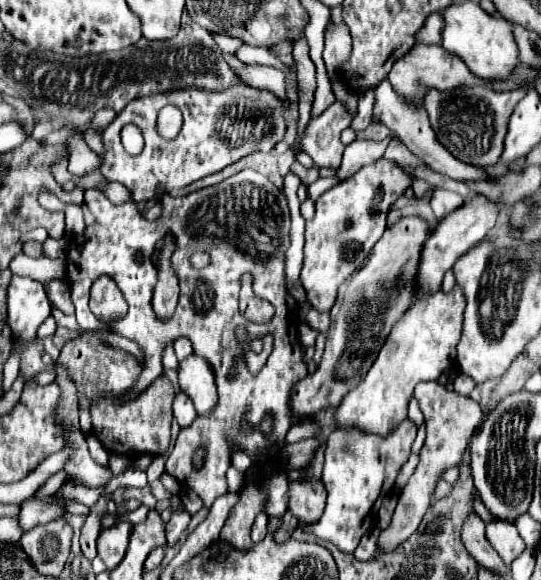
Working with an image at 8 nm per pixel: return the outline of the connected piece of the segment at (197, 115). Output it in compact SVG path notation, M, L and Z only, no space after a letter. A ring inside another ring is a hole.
M241 84L223 92L187 88L173 90L167 94L151 94L131 100L105 128L105 156L101 158L103 164L99 172L107 180L121 182L129 190L131 200L141 206L147 200L157 200L157 190L167 194L175 188L185 188L187 184L215 174L251 152L269 152L283 138L283 132L285 122L281 118L269 120L269 96L259 96L259 90L253 86ZM167 104L177 106L183 114L183 128L175 140L163 140L157 134L157 114ZM125 124L135 124L143 132L145 148L137 158L125 154L121 146L119 134ZM201 150L203 158L197 158Z

